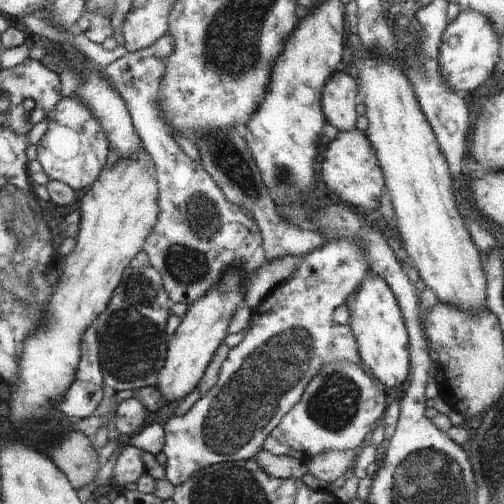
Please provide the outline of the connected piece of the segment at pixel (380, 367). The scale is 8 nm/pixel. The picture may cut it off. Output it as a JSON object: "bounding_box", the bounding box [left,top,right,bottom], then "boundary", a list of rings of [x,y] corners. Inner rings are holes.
{"bounding_box":[346,274,410,391],"boundary":[[[369,274],[360,282],[356,292],[352,292],[346,302],[350,318],[348,326],[356,340],[360,359],[368,369],[382,382],[382,387],[396,388],[402,391],[410,378],[409,335],[398,302],[384,282],[384,278]]]}

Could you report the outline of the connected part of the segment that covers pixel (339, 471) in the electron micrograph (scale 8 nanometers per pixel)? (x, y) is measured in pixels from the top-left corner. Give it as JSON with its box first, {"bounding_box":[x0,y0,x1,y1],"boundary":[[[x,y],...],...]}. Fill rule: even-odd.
{"bounding_box":[307,450,356,484],"boundary":[[[356,450],[318,454],[310,458],[307,464],[309,477],[314,478],[316,482],[329,484],[338,478],[347,477],[354,466],[352,463],[356,456]]]}

